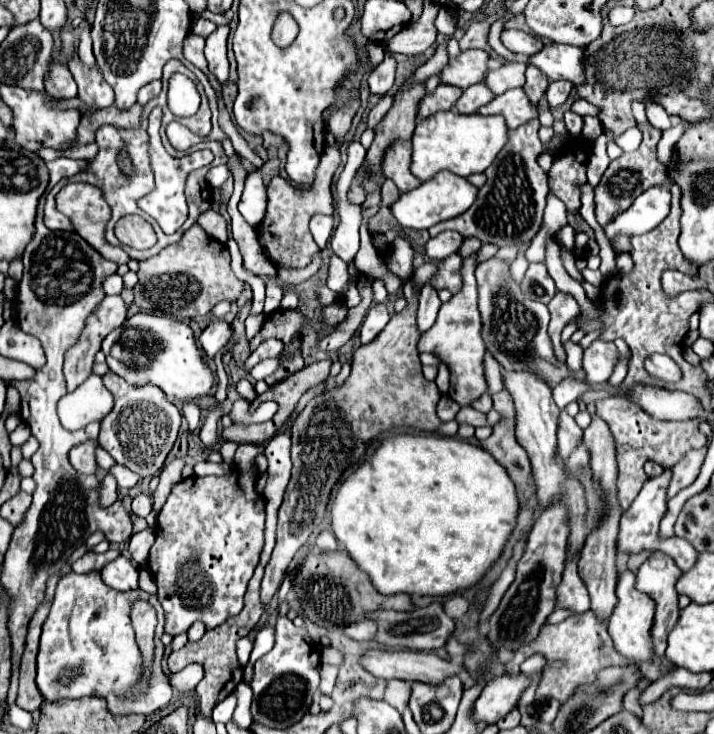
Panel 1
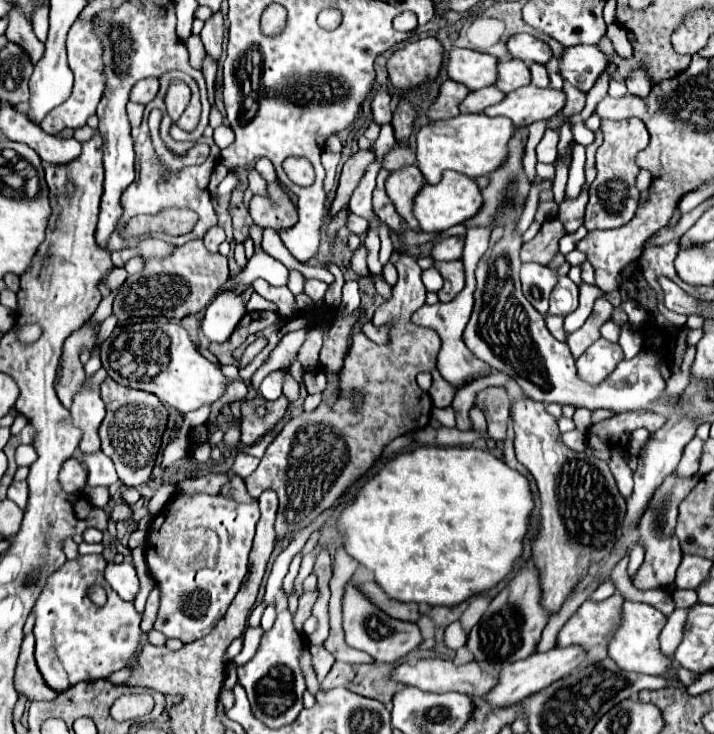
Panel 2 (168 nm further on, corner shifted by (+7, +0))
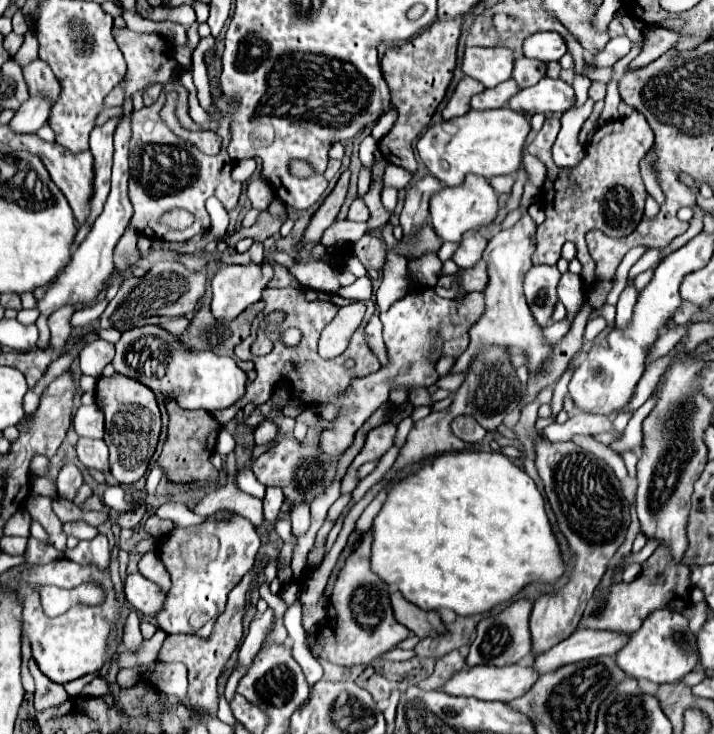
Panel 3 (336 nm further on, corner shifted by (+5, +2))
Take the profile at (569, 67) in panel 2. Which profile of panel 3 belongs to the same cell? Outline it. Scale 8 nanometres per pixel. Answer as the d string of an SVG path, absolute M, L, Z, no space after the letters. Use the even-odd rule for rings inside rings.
M625 35L615 37L607 43L607 47L599 55L593 57L591 65L593 67L611 67L615 61L619 61L623 55L627 55L631 47L633 47L633 43L629 37L625 37Z

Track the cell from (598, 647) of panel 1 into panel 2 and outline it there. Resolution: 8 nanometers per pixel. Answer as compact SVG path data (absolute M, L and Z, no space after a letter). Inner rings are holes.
M619 593L605 601L585 601L563 625L557 635L557 647L579 645L585 649L585 663L599 663L607 657L607 641L611 629L615 629L615 617L619 617L619 605L623 597Z

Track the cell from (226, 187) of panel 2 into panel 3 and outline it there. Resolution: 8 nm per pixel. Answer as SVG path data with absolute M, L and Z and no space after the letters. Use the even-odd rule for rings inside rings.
M243 159L243 161L237 161L235 169L233 169L233 179L237 181L249 181L249 177L253 175L255 171L255 159Z

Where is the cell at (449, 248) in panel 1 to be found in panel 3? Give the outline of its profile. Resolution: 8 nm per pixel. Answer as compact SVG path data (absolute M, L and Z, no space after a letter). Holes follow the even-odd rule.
M469 231L465 239L459 243L459 249L453 255L453 261L459 265L459 269L469 269L473 263L477 263L487 247L487 239L481 237L477 231Z

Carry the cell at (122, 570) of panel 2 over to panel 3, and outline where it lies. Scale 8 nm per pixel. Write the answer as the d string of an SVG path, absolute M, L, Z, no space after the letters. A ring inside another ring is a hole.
M141 573L127 575L125 579L125 597L127 601L141 611L145 617L157 617L165 605L165 593L153 581L145 579Z

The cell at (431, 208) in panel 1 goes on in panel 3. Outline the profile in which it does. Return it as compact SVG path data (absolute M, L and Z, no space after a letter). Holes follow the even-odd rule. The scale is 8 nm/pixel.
M467 175L461 187L445 187L431 199L431 225L443 241L459 243L463 233L479 231L481 227L493 223L499 209L499 195L489 185L485 177Z

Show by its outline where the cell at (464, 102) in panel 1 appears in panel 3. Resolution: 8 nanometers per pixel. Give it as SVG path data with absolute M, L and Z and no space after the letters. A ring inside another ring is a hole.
M507 79L501 85L497 85L493 89L485 89L483 93L475 95L471 99L471 109L485 111L485 109L495 109L495 107L505 107L517 91L519 91L517 83L513 79Z

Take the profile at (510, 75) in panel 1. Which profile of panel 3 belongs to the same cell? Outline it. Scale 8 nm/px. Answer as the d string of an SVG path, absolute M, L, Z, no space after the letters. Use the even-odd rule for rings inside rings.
M521 57L515 61L515 67L513 67L513 79L517 81L517 85L521 89L529 87L529 85L535 85L541 77L545 77L547 73L547 65L537 61L537 59L527 59L527 57Z

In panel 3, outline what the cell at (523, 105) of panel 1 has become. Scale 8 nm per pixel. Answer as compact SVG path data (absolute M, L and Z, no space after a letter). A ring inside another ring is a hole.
M543 77L537 85L521 89L511 101L513 111L535 115L535 113L563 113L575 105L573 87L561 79Z

